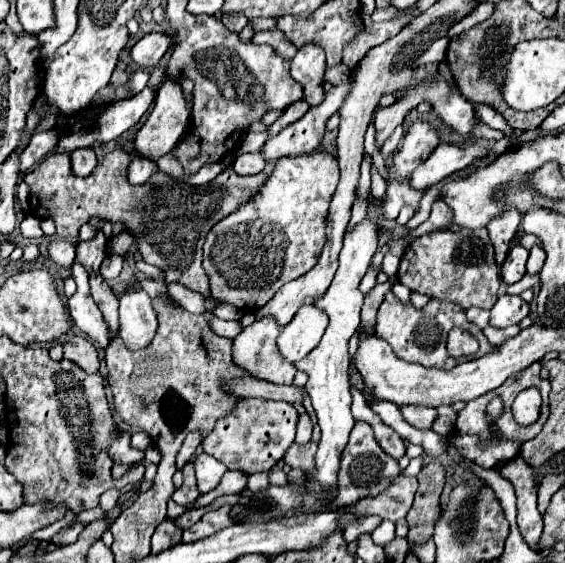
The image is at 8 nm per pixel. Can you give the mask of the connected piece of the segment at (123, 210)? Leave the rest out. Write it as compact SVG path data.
M117 148L105 156L91 175L78 178L70 168L70 152L48 154L26 174L26 184L30 186L30 214L36 218L52 218L56 234L62 238L76 238L80 226L92 216L122 222L126 230L136 236L142 258L166 270L166 282L180 282L208 296L210 284L202 268L204 238L218 220L226 218L238 204L246 204L250 196L256 196L270 172L264 170L254 176L238 176L228 174L226 168L210 184L190 186L158 170L146 184L132 186L126 178L130 160L132 156L128 151Z

